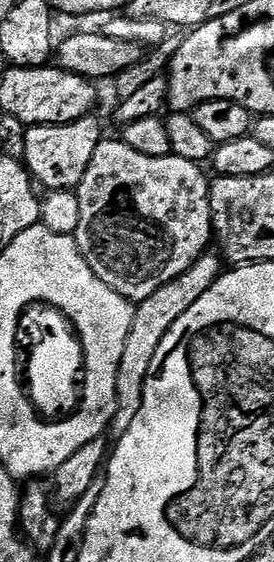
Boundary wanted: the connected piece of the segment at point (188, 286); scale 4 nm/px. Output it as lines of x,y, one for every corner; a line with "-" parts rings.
207,253
199,257
189,269
180,277
168,281
152,297
141,300
134,308
132,317
132,329
128,329
128,341
124,341
124,354
120,357
120,369
116,373
116,410
114,419
109,425
111,432
115,431
115,436
122,436
130,428
132,421
136,421
136,413
140,413
140,405
144,401
144,385
148,377
148,369
152,369
152,357
156,357
156,349
160,349
160,341
212,289
212,285
223,274
224,263
217,254

